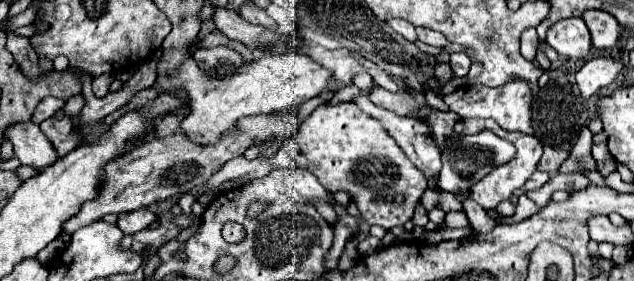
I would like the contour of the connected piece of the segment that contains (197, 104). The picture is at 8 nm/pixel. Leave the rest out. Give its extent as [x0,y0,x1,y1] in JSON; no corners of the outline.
[156,51,332,145]

